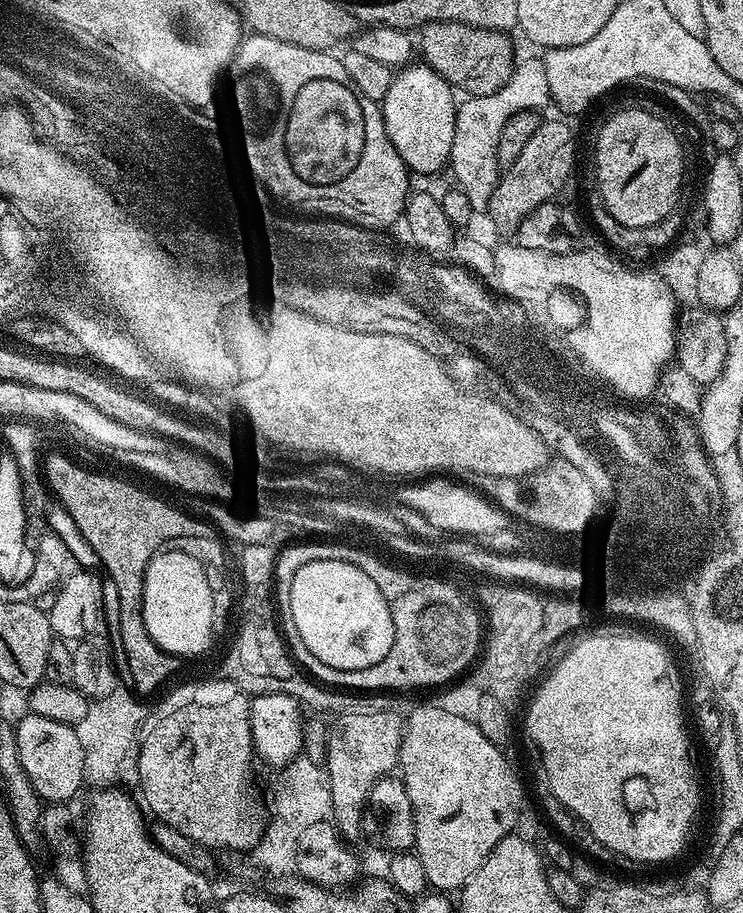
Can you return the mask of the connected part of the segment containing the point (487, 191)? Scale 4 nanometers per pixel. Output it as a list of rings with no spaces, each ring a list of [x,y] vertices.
[[[521,59],[513,67],[512,77],[494,94],[474,98],[471,103],[463,103],[456,110],[454,122],[454,146],[450,146],[448,164],[458,188],[470,200],[473,213],[487,213],[488,203],[502,175],[498,162],[498,134],[510,117],[521,110],[544,110],[549,107],[552,95],[546,83],[546,66],[543,59]]]

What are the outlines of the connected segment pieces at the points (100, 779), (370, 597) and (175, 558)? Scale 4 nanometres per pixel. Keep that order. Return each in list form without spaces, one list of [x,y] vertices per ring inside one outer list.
[[[118,684],[106,698],[91,701],[86,717],[75,725],[82,745],[85,779],[95,786],[137,787],[140,782],[137,758],[140,756],[141,741],[136,732],[146,720],[146,712],[138,705],[132,690]]]
[[[344,561],[310,562],[294,575],[290,586],[290,614],[294,624],[298,626],[298,634],[302,634],[302,642],[318,662],[326,662],[326,666],[334,666],[334,670],[366,670],[366,666],[374,666],[374,662],[382,662],[386,654],[390,654],[390,646],[394,646],[394,618],[392,606],[374,582],[358,568]]]
[[[161,550],[152,557],[144,579],[144,617],[146,630],[151,638],[160,640],[160,648],[176,649],[176,652],[194,653],[210,639],[208,634],[209,598],[208,584],[202,583],[202,574],[206,571],[202,562],[196,556]]]

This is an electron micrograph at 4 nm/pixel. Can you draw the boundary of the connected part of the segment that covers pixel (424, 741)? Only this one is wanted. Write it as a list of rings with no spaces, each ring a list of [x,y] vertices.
[[[432,702],[426,704],[425,708],[414,709],[403,721],[398,776],[404,781],[406,794],[410,794],[410,806],[414,814],[414,830],[416,831],[414,851],[420,857],[422,867],[426,869],[429,885],[441,893],[452,894],[464,887],[467,880],[476,873],[478,866],[482,866],[482,862],[486,862],[490,850],[494,850],[494,846],[498,846],[498,842],[502,842],[502,838],[513,835],[515,828],[512,827],[519,822],[520,807],[524,804],[524,784],[520,781],[519,774],[512,769],[511,762],[500,753],[503,752],[501,745],[490,742],[490,738],[486,738],[486,734],[482,734],[482,730],[478,730],[478,726],[474,722],[466,722],[466,718],[458,718],[458,714],[440,710]]]

